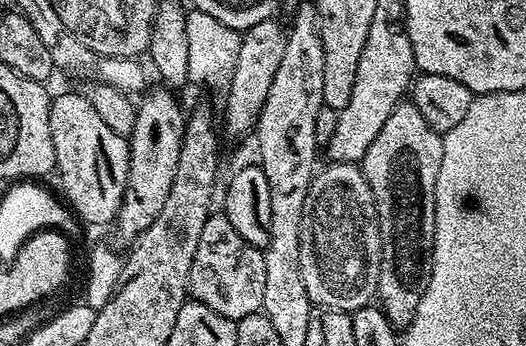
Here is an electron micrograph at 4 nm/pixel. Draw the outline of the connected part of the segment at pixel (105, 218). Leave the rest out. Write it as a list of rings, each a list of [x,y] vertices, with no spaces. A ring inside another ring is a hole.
[[[60,93],[51,98],[50,135],[56,152],[55,172],[60,173],[67,204],[81,222],[111,226],[115,222],[126,191],[128,178],[128,138],[106,127],[102,115],[94,111],[87,96]]]

